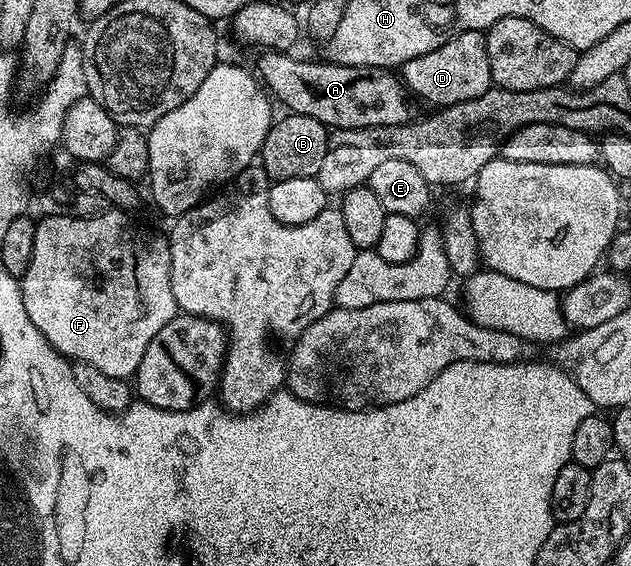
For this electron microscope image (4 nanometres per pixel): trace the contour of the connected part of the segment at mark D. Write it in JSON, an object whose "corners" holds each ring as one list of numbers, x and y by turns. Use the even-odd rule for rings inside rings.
{"corners":[[467,30,446,40,446,44,434,48,434,52,426,52,426,56,414,56,414,60,399,67,398,74,408,87,409,94,421,103,429,102,432,108,453,106,462,100,474,100,494,86,490,76,490,56,486,56,486,40,479,30]]}

